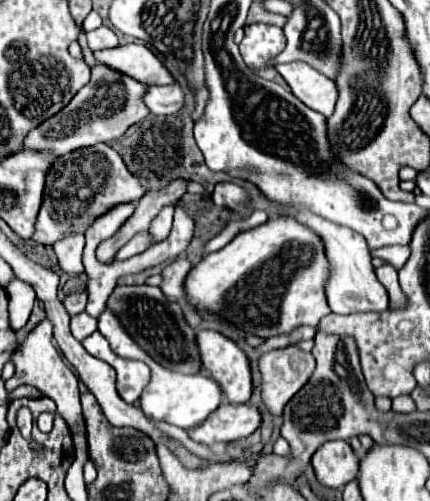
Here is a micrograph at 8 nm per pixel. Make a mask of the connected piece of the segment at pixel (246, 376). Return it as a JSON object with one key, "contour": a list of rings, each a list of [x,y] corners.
{"contour":[[[198,331],[200,355],[204,367],[220,383],[230,403],[246,403],[252,397],[252,369],[248,355],[236,341],[218,331]]]}

